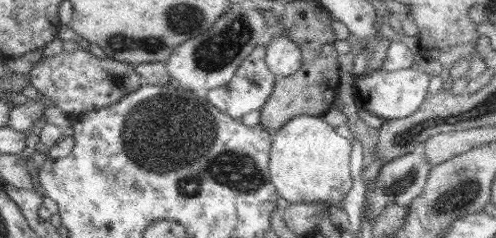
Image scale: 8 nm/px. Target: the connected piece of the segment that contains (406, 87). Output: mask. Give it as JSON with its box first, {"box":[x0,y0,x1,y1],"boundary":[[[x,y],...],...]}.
{"box":[352,69,431,120],"boundary":[[[399,69],[397,71],[373,71],[356,77],[352,86],[355,103],[361,109],[383,120],[399,119],[415,113],[428,94],[431,77],[423,70]]]}

